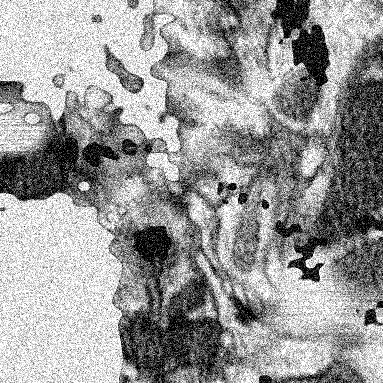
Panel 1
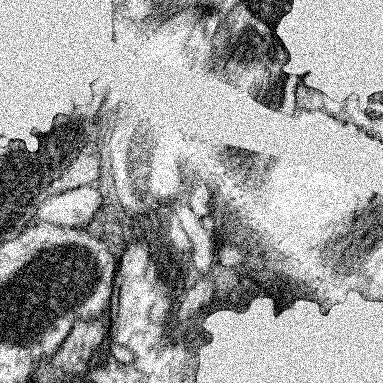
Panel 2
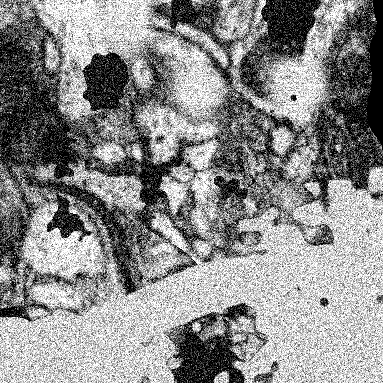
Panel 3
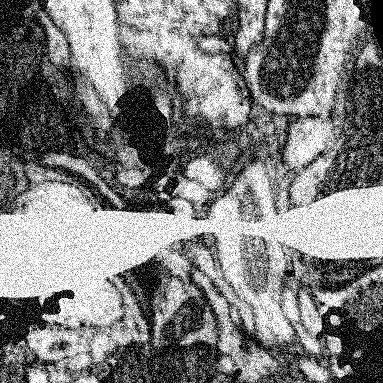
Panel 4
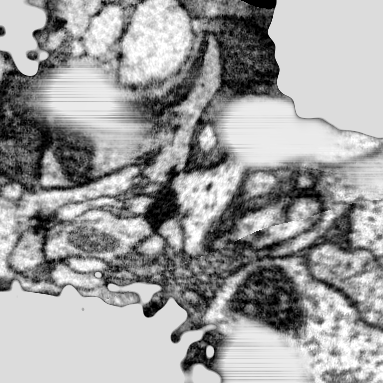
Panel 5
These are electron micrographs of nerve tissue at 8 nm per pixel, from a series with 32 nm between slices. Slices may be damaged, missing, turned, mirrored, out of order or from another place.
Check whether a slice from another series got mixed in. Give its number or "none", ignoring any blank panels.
none

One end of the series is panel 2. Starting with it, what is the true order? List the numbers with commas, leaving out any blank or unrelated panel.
2, 4, 1, 3, 5

